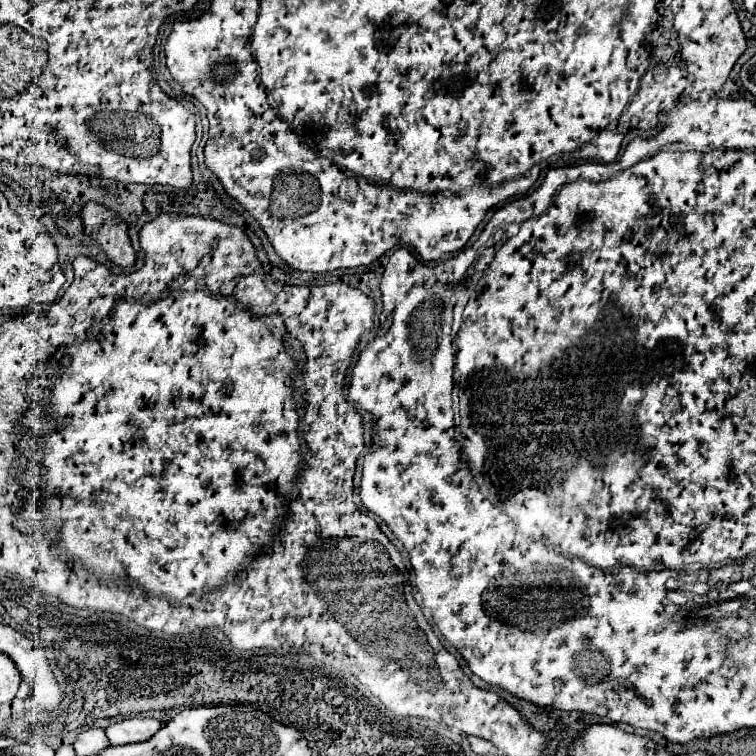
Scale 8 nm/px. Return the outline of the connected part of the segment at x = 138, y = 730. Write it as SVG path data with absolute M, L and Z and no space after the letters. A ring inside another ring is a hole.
M127 719L105 729L109 745L127 745L127 743L141 743L151 739L157 729L161 727L159 719Z

